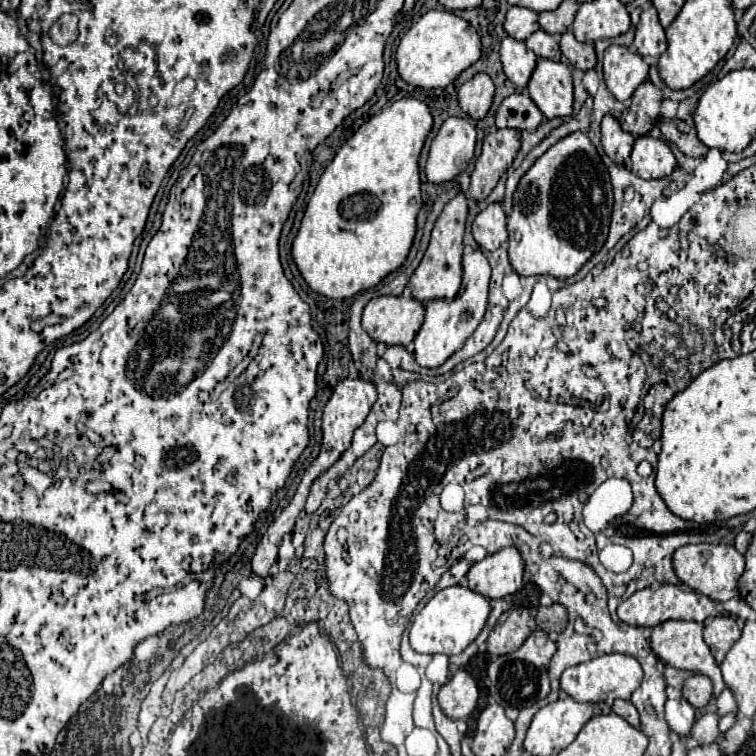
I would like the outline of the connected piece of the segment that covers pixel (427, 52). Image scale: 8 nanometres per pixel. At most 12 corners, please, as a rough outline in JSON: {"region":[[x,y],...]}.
{"region":[[427,11],[401,39],[413,87],[453,83],[481,39],[451,11]]}

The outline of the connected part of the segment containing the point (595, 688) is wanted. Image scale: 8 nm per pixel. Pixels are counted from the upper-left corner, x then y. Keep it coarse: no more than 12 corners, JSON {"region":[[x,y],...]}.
{"region":[[631,655],[569,667],[561,689],[575,701],[629,699],[641,685]]}

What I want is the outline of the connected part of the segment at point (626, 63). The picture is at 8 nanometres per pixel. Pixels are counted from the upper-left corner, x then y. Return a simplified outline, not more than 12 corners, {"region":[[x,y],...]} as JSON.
{"region":[[609,45],[603,73],[615,99],[627,103],[649,65],[621,45]]}

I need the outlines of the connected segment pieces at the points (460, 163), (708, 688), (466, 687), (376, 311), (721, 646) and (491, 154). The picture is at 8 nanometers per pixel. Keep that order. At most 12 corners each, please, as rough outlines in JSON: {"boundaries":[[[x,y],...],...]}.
{"boundaries":[[[449,117],[431,143],[425,175],[445,183],[475,155],[475,127]],[[705,675],[683,683],[683,697],[705,707],[713,697],[713,683]],[[459,669],[437,695],[449,719],[477,707],[475,679]],[[403,295],[375,297],[363,329],[377,343],[409,345],[425,307]],[[717,615],[705,627],[705,641],[717,663],[739,639],[735,619]],[[519,131],[485,137],[471,173],[469,199],[487,199],[513,165]]]}

